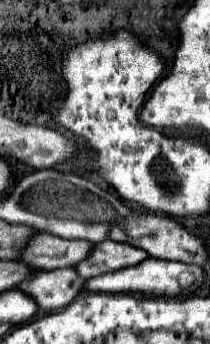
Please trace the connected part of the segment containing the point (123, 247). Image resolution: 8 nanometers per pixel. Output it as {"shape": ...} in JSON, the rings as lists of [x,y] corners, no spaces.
{"shape":[[[104,240],[104,242],[94,244],[92,256],[88,256],[88,260],[80,262],[76,266],[76,272],[80,276],[94,278],[94,276],[102,276],[106,272],[132,268],[132,266],[140,264],[142,260],[146,260],[146,258],[150,258],[148,252],[144,252],[144,250],[136,248],[136,246]]]}

